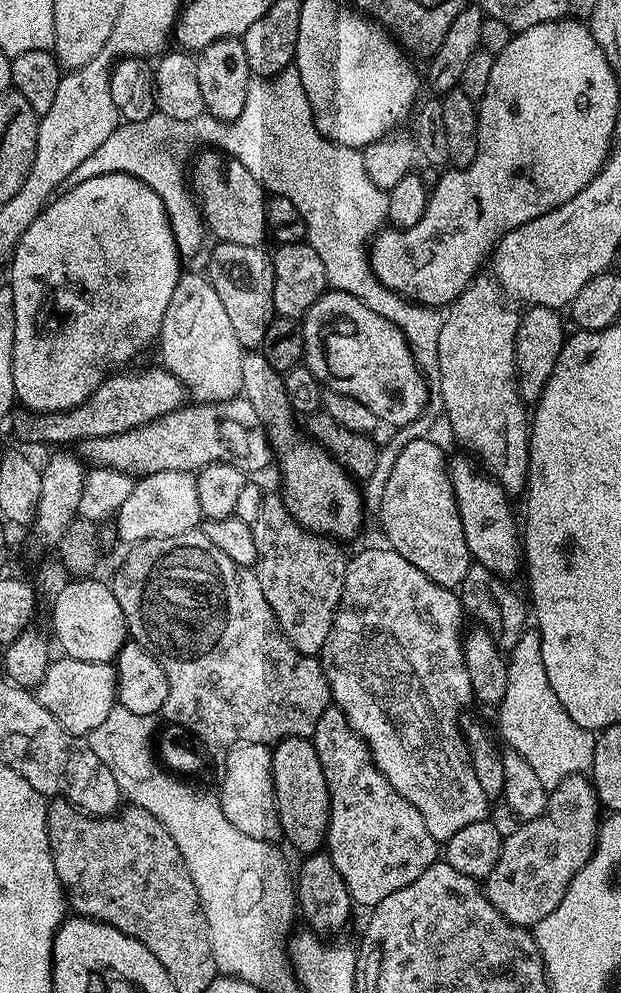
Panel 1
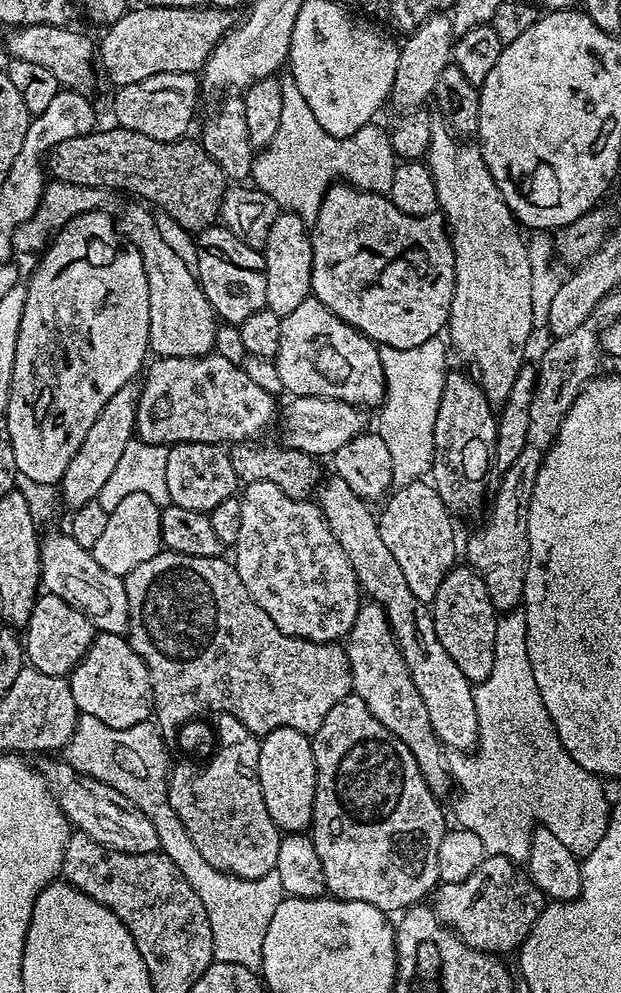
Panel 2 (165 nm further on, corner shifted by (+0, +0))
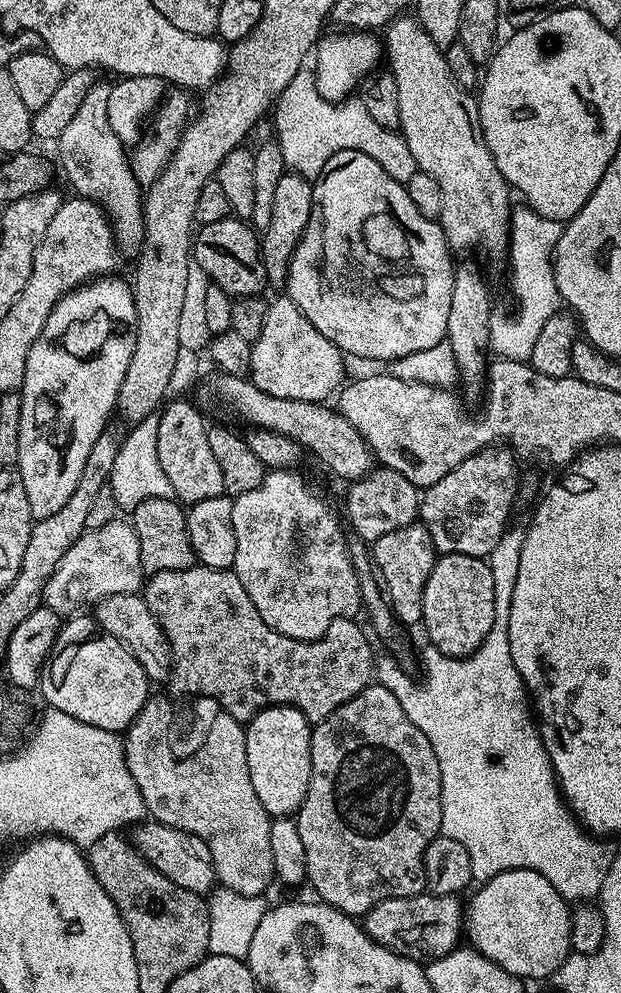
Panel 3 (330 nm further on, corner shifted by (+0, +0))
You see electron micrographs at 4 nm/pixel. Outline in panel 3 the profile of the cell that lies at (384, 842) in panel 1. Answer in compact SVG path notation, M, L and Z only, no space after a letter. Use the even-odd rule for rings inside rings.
M369 684L313 727L310 754L310 786L294 819L306 850L307 883L320 895L317 897L339 912L360 918L378 902L421 895L426 846L441 835L442 778L434 746L406 718L398 698L386 686Z

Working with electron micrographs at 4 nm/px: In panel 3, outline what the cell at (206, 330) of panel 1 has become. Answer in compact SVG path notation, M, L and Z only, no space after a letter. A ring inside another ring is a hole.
M106 82L93 83L91 90L82 98L82 106L74 110L74 119L62 130L58 147L60 147L60 164L64 167L64 176L73 188L75 195L80 198L89 198L96 201L104 210L112 226L112 235L116 238L116 247L121 253L139 253L140 244L144 240L144 201L142 199L142 186L137 183L132 172L129 153L126 145L120 141L118 134L110 128L110 114L106 114L106 105L110 102L112 84Z

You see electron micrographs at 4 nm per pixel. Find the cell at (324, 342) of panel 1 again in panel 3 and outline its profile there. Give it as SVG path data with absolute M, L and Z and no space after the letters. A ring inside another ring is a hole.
M280 294L276 301L273 299L269 303L262 334L252 341L250 379L258 390L266 390L266 394L274 398L324 402L332 391L333 395L345 383L344 360L345 353L310 326L306 314L298 310L290 297Z

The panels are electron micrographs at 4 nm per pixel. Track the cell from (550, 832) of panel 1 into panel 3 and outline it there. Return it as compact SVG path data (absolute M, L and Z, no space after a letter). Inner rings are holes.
M421 894L390 898L364 913L362 927L371 940L386 946L391 952L397 952L407 960L427 962L450 954L450 950L461 943L465 931L465 909L460 896Z

